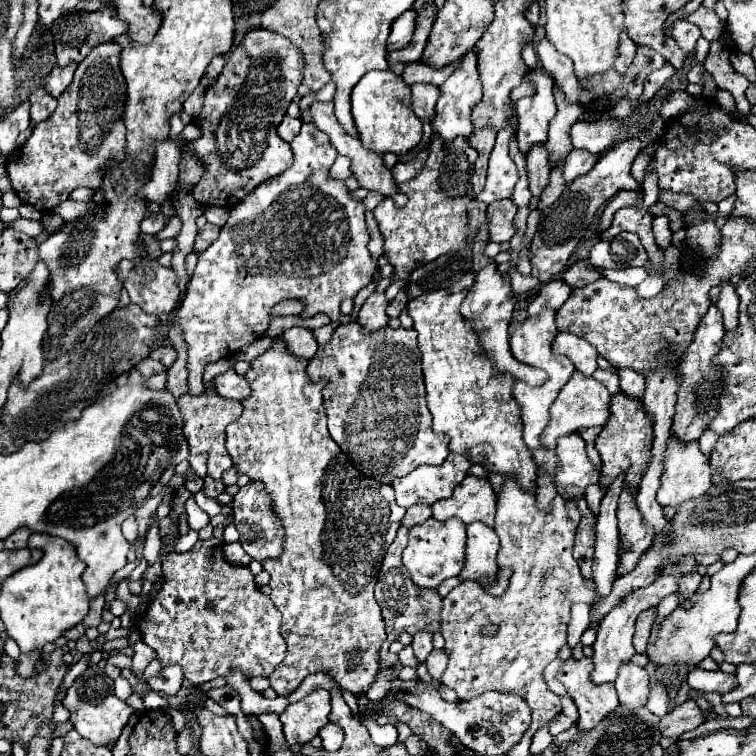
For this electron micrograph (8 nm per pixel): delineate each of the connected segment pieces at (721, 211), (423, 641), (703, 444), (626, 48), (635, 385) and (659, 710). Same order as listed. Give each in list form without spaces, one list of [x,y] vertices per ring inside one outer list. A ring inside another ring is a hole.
[[[728,197],[728,199],[724,199],[724,201],[718,203],[718,215],[716,215],[716,221],[714,221],[716,227],[722,227],[728,221],[732,205],[734,205],[734,197]]]
[[[418,631],[412,639],[412,649],[414,649],[414,655],[420,663],[426,661],[428,653],[432,651],[432,633],[426,633],[426,631]]]
[[[706,427],[706,433],[702,433],[702,437],[700,437],[700,449],[706,451],[706,455],[710,455],[710,451],[712,451],[712,447],[714,447],[716,439],[718,439],[718,435],[714,435],[712,429]]]
[[[622,31],[620,33],[620,41],[618,41],[618,57],[614,61],[614,69],[620,75],[624,75],[626,69],[628,69],[628,65],[634,59],[634,55],[636,55],[636,45],[634,45],[634,41],[630,41],[630,37],[626,35],[626,31]]]
[[[620,369],[618,375],[620,375],[620,389],[626,395],[642,397],[644,381],[646,381],[646,377],[642,377],[642,373],[634,373],[634,369]]]
[[[652,679],[652,681],[650,681],[650,701],[646,703],[646,707],[648,707],[654,715],[664,717],[664,715],[668,715],[668,703],[670,703],[668,691],[664,689],[664,685],[662,685],[660,681]]]

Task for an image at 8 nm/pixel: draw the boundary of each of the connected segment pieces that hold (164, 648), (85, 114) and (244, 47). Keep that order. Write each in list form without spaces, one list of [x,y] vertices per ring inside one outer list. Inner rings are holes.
[[[170,515],[160,521],[160,537],[162,537],[162,587],[160,591],[150,599],[148,611],[144,611],[138,621],[134,621],[134,627],[140,631],[142,641],[148,643],[160,659],[160,665],[180,665],[184,677],[194,683],[206,683],[212,681],[218,675],[226,675],[232,667],[240,667],[244,675],[258,677],[258,675],[270,675],[276,665],[282,663],[286,655],[286,643],[280,635],[280,613],[274,609],[274,603],[270,597],[266,597],[258,585],[254,583],[254,575],[248,567],[232,565],[224,557],[224,527],[218,525],[214,529],[214,535],[206,541],[198,541],[190,551],[178,553],[174,549],[176,539],[180,537],[178,519],[172,519]]]
[[[102,43],[78,63],[74,81],[58,97],[56,111],[38,123],[20,153],[8,161],[6,173],[22,203],[38,211],[54,211],[76,187],[98,189],[102,169],[126,149],[126,129],[122,123],[126,103],[126,81],[118,65],[120,45]]]
[[[266,29],[250,31],[242,39],[242,43],[234,49],[234,53],[226,55],[224,71],[218,75],[216,83],[206,91],[204,109],[200,111],[200,115],[196,119],[196,123],[204,135],[190,143],[196,157],[206,167],[202,181],[192,191],[192,195],[198,203],[230,207],[238,199],[252,193],[262,181],[278,177],[280,173],[290,169],[290,165],[294,163],[290,143],[282,141],[278,137],[276,129],[278,129],[282,117],[286,115],[288,105],[296,97],[298,87],[302,85],[302,71],[300,71],[302,67],[304,67],[304,61],[302,61],[300,49],[290,39],[286,39],[278,33],[266,31]]]

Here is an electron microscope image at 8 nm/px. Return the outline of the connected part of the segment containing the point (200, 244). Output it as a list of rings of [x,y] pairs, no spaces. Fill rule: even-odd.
[[[206,223],[206,225],[198,231],[198,235],[196,235],[194,253],[202,253],[204,249],[208,249],[208,247],[214,243],[214,239],[218,237],[218,233],[220,233],[220,227],[216,227],[216,225],[212,225],[212,223]]]

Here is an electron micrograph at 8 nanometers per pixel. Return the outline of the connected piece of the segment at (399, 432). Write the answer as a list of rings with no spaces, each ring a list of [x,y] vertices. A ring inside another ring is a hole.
[[[356,321],[346,323],[334,329],[326,345],[318,347],[306,369],[310,377],[326,377],[330,381],[324,389],[324,407],[332,439],[350,457],[352,465],[360,473],[376,479],[382,485],[390,485],[394,477],[404,477],[420,465],[442,465],[442,461],[448,457],[448,437],[432,431],[416,337],[416,329],[386,327],[382,331],[366,331]]]

